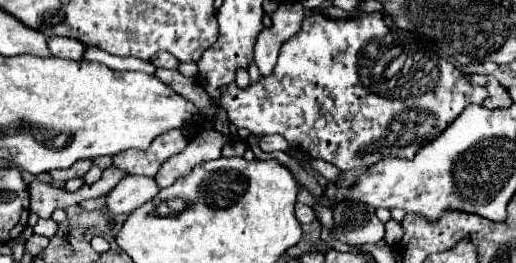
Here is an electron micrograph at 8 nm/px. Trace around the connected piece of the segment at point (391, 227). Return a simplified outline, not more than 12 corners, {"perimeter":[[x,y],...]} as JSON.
{"perimeter":[[388,221],[384,241],[394,246],[402,239],[402,225]]}

